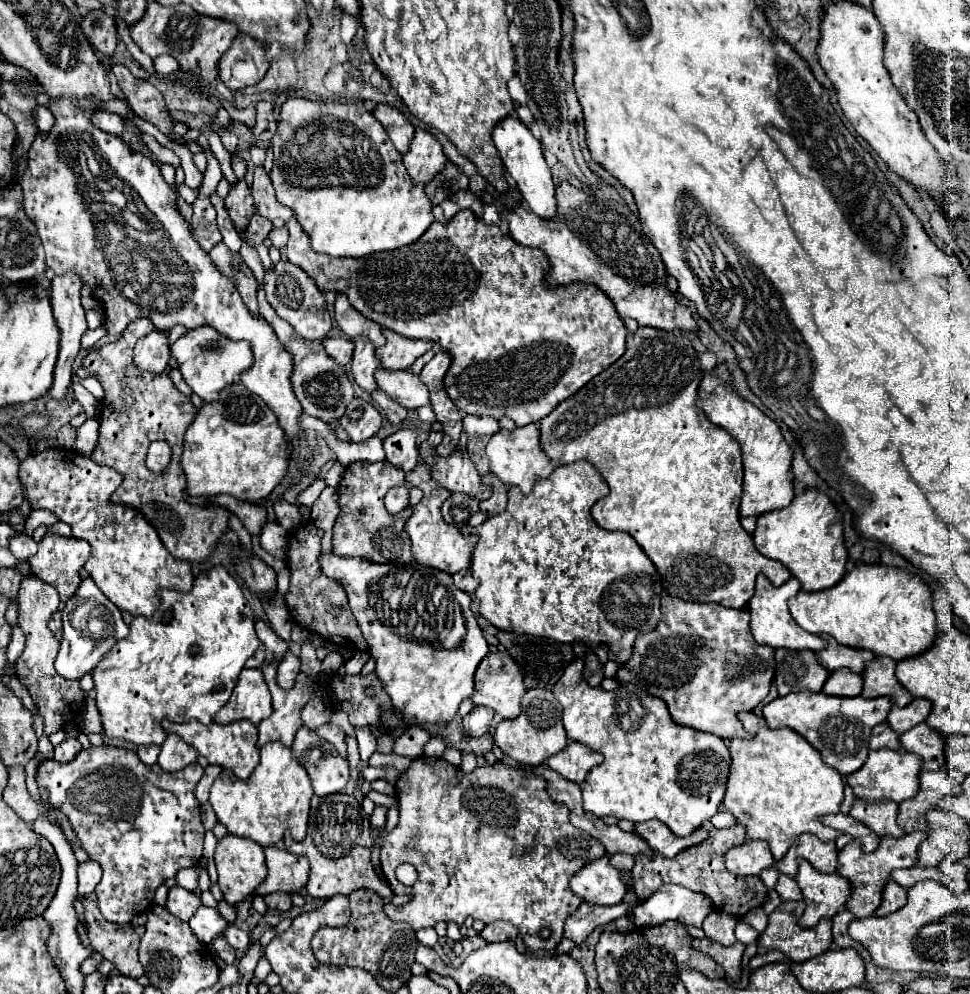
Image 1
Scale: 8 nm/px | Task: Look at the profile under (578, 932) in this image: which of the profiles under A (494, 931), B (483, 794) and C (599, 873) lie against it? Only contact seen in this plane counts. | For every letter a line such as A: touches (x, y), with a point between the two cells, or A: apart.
A: apart
B: touches (568, 917)
C: touches (601, 904)

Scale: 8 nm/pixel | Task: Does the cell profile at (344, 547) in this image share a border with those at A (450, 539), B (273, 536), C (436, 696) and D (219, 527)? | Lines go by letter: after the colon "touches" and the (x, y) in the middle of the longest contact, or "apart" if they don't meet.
A: touches (411, 514)
B: apart
C: touches (370, 560)
D: apart

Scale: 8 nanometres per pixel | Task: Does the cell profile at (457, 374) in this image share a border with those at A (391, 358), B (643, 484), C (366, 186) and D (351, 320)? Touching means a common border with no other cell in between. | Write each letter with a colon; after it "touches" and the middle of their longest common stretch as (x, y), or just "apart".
A: touches (407, 336)
B: touches (588, 381)
C: touches (397, 248)
D: touches (358, 311)

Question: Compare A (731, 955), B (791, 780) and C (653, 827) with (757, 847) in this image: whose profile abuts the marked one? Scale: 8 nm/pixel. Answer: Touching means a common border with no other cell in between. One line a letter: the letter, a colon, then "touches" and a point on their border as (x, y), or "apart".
A: apart
B: touches (768, 846)
C: apart

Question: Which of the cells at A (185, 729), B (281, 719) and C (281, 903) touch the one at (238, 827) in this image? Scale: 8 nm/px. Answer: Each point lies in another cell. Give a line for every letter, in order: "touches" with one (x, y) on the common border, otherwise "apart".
A: touches (250, 773)
B: touches (278, 742)
C: apart

